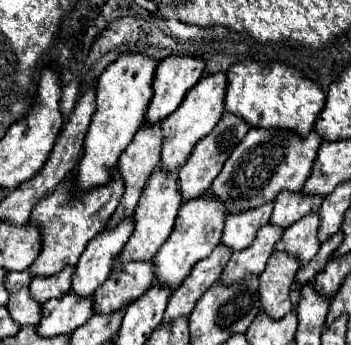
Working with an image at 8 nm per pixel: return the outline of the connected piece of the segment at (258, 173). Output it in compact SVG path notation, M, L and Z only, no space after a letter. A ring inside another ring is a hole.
M250 129L242 143L232 151L224 163L220 175L212 181L210 193L228 207L228 215L262 207L278 197L282 191L296 193L306 183L316 151L322 139L316 131L310 131L306 139L300 139L292 131L278 129Z

